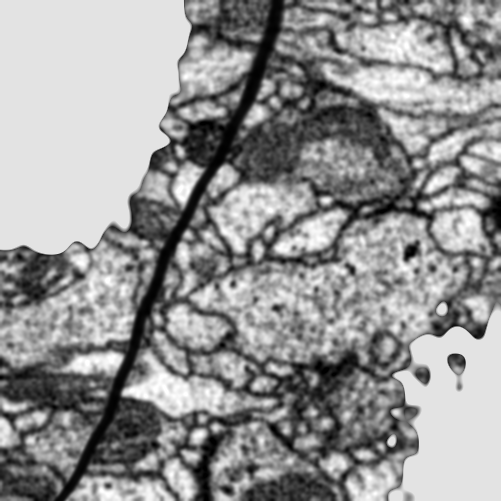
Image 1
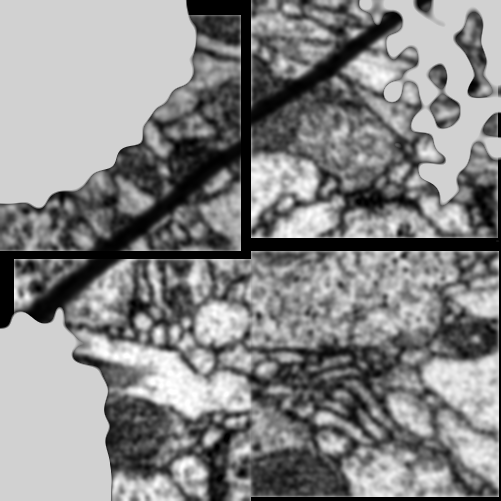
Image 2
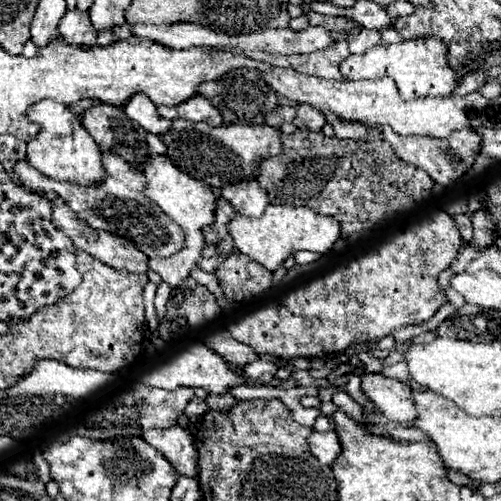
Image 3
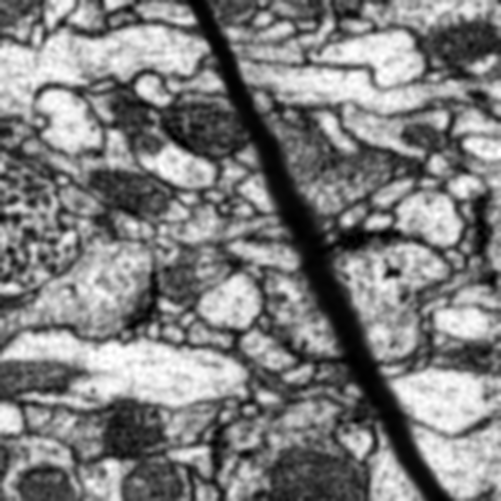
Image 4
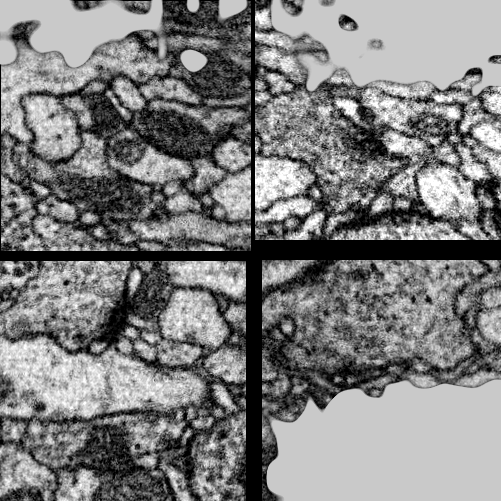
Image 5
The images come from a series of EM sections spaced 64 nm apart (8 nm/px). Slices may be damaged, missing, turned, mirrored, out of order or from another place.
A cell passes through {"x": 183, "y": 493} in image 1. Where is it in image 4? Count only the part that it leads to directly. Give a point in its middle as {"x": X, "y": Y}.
{"x": 203, "y": 456}

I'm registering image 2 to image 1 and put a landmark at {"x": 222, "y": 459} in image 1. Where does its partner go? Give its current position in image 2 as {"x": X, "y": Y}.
{"x": 235, "y": 456}

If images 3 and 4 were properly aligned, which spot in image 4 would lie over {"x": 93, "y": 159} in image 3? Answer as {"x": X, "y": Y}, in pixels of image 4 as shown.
{"x": 104, "y": 141}

